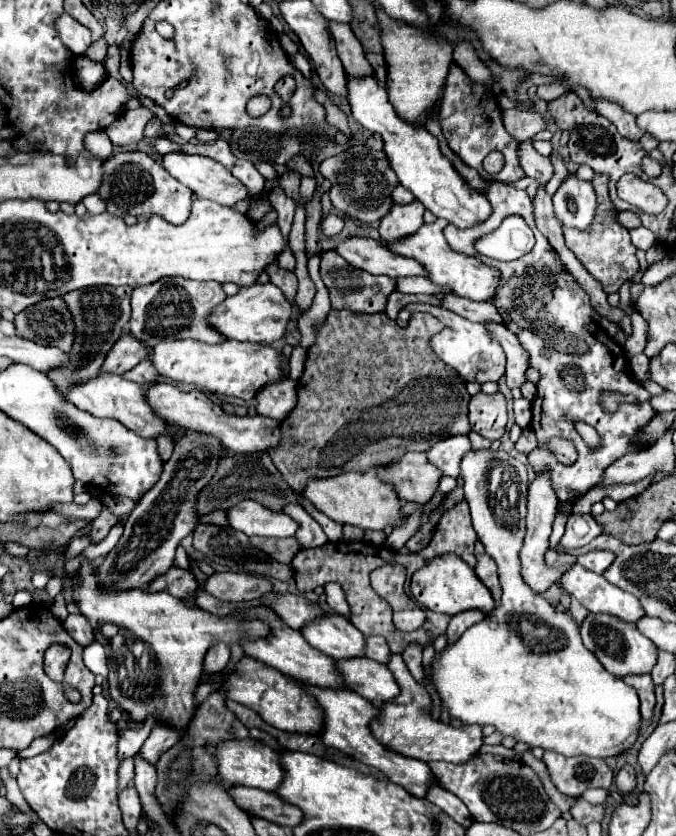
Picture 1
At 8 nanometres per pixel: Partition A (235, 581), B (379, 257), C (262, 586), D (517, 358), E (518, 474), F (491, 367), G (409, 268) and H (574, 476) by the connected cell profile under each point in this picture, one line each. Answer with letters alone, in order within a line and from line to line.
A C
B G
D
E
F
H

